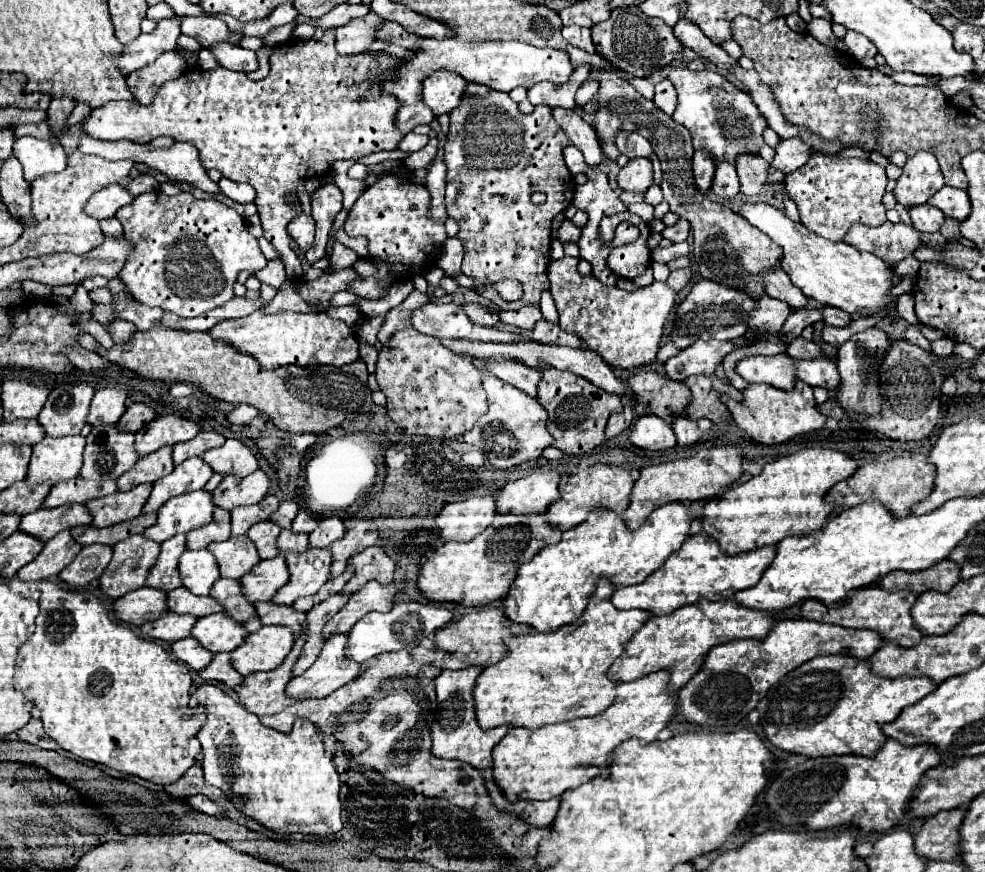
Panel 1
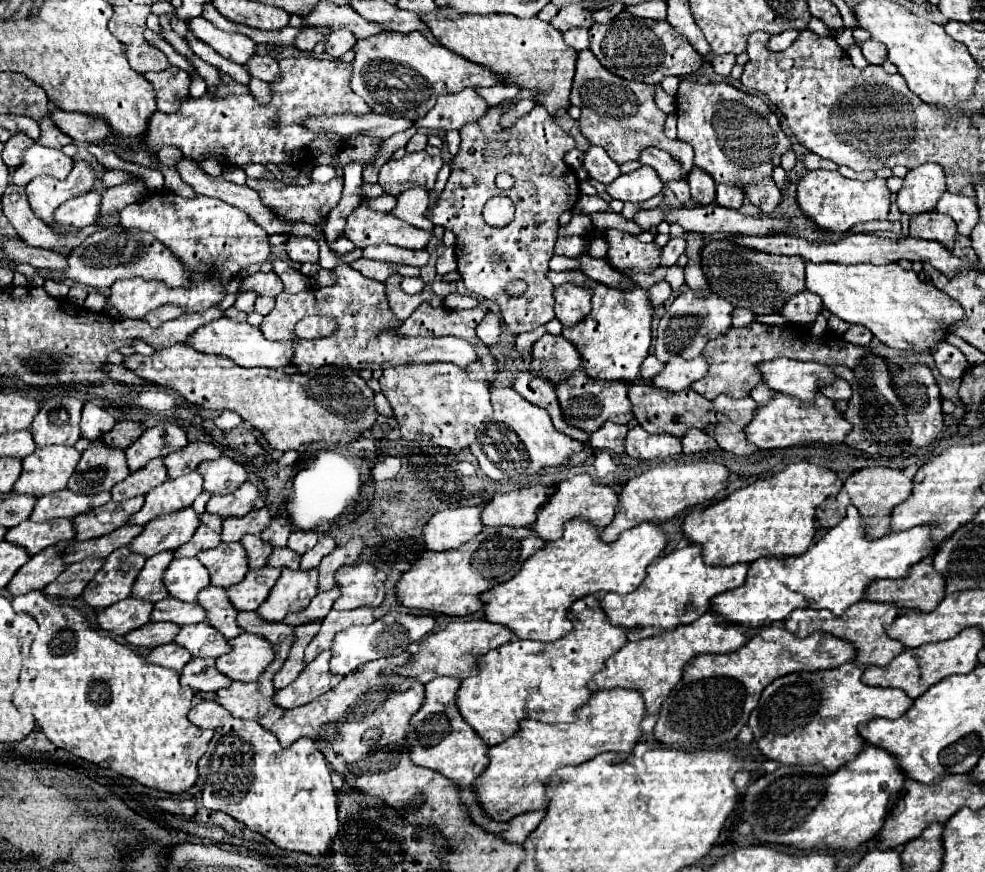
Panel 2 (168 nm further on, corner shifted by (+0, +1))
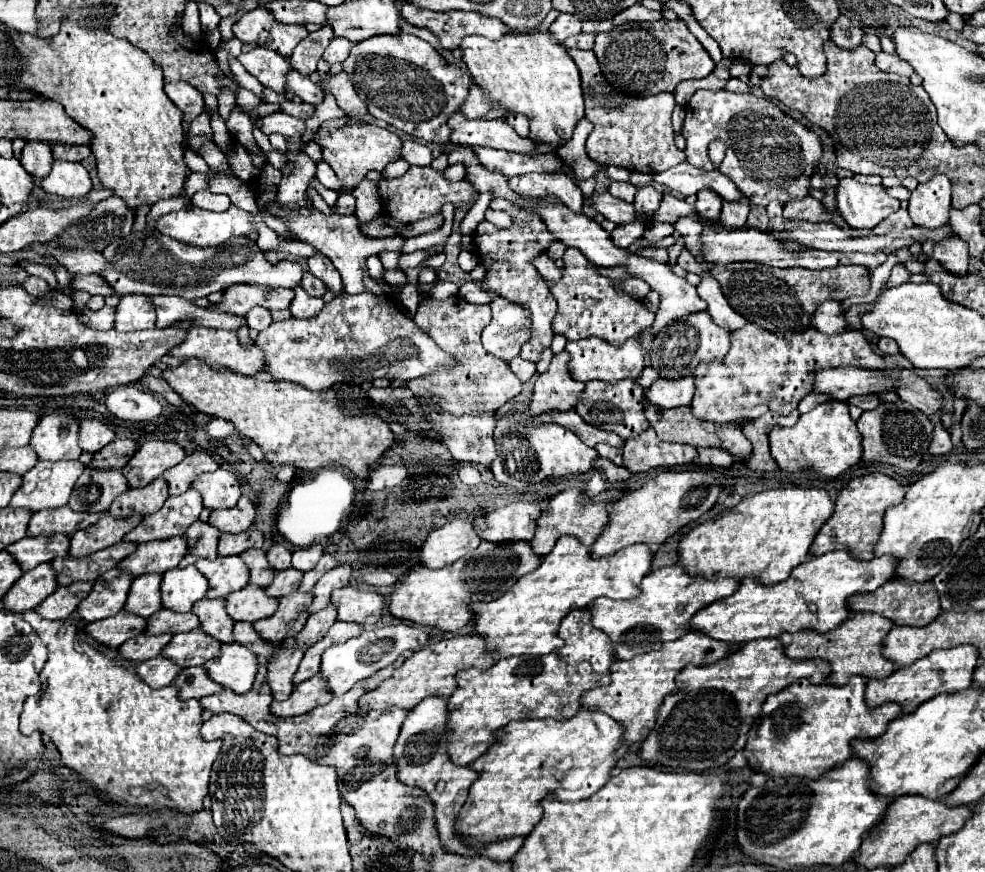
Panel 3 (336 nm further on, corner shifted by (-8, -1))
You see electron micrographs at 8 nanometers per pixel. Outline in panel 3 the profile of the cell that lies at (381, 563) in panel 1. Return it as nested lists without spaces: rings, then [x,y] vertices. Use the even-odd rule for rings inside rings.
[[[348,584],[332,592],[332,602],[338,606],[338,620],[374,624],[382,616],[386,596],[368,586]]]

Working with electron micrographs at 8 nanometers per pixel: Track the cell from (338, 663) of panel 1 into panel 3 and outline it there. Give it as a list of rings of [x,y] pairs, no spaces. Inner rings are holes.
[[[322,674],[312,676],[310,680],[298,684],[288,700],[284,702],[272,702],[270,712],[276,716],[298,716],[304,712],[310,712],[316,706],[328,704],[332,700],[332,692],[326,692],[326,680],[322,680]]]

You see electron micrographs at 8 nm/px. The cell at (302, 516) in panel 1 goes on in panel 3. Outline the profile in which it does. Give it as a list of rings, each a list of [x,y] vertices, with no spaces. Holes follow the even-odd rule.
[[[312,544],[310,548],[298,548],[298,550],[294,550],[294,554],[292,554],[292,566],[296,568],[296,570],[302,570],[302,572],[306,572],[306,570],[310,570],[310,568],[314,568],[316,566],[316,562],[320,560],[320,556],[322,556],[322,546],[320,544]]]

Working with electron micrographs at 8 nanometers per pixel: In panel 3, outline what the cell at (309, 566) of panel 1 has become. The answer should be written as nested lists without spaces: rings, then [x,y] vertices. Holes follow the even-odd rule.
[[[294,590],[288,596],[282,596],[274,616],[254,622],[256,632],[264,640],[270,640],[274,644],[282,642],[284,638],[296,636],[308,620],[308,608],[312,600],[314,600],[312,592],[300,592],[300,590]]]

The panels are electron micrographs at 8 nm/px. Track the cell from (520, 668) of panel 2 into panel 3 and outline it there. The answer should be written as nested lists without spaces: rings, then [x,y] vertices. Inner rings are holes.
[[[588,608],[570,612],[570,616],[562,620],[558,634],[566,644],[546,656],[510,656],[498,660],[488,670],[470,668],[458,672],[458,690],[448,698],[448,742],[450,760],[454,764],[472,764],[494,744],[496,732],[510,720],[572,718],[580,710],[584,690],[610,682],[610,664],[616,660],[614,644],[610,644],[604,632],[592,626],[592,612]]]

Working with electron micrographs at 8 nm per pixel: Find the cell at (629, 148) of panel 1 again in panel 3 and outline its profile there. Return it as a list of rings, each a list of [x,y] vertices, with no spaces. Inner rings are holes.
[[[688,160],[664,170],[664,172],[656,172],[654,174],[654,182],[660,186],[666,186],[666,190],[676,190],[682,196],[690,196],[690,194],[698,194],[704,188],[714,190],[716,194],[720,194],[724,200],[744,200],[742,192],[738,192],[738,188],[732,184],[732,180],[724,174],[720,174],[718,170],[712,172],[702,172],[700,168],[694,168],[694,164],[690,164]]]

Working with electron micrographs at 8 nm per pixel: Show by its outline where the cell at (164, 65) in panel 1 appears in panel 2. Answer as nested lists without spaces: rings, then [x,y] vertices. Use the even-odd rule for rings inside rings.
[[[172,66],[170,70],[146,72],[144,76],[154,84],[158,110],[162,110],[166,114],[178,112],[180,104],[188,98],[188,88],[190,88],[188,72]]]

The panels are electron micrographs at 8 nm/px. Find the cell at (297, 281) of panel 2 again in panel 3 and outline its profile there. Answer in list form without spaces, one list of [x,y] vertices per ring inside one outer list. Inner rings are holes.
[[[298,284],[298,288],[294,288],[294,300],[290,304],[290,312],[296,318],[310,318],[316,316],[324,306],[322,298],[314,298],[314,296],[306,296],[306,290],[302,288],[302,284]]]

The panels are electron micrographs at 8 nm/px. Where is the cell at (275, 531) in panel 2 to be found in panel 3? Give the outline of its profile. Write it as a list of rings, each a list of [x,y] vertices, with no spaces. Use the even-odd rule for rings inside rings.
[[[276,542],[272,544],[272,548],[268,550],[268,562],[274,570],[284,570],[290,568],[290,548],[284,542]]]

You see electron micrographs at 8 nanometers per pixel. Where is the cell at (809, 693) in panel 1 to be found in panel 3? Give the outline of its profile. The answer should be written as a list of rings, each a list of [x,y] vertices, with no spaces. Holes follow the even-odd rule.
[[[850,676],[844,686],[798,680],[782,692],[768,696],[744,746],[750,766],[758,766],[770,776],[818,778],[852,758],[850,742],[854,738],[876,738],[884,734],[886,724],[902,712],[902,706],[896,702],[868,708],[864,688],[866,680],[862,676]]]

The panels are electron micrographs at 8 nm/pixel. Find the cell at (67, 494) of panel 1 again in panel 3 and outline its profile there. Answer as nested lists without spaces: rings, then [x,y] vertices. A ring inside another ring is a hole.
[[[70,506],[62,508],[48,508],[42,512],[34,512],[32,520],[28,524],[28,536],[38,536],[38,534],[54,534],[54,532],[64,532],[72,536],[76,530],[82,530],[102,518],[104,512],[88,514],[88,512],[74,512]]]

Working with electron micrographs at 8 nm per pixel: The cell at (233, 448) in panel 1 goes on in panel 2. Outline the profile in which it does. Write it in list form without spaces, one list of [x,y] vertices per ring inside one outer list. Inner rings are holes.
[[[220,456],[214,462],[204,462],[198,466],[204,478],[204,490],[210,494],[230,494],[246,482],[246,468],[228,456]]]

